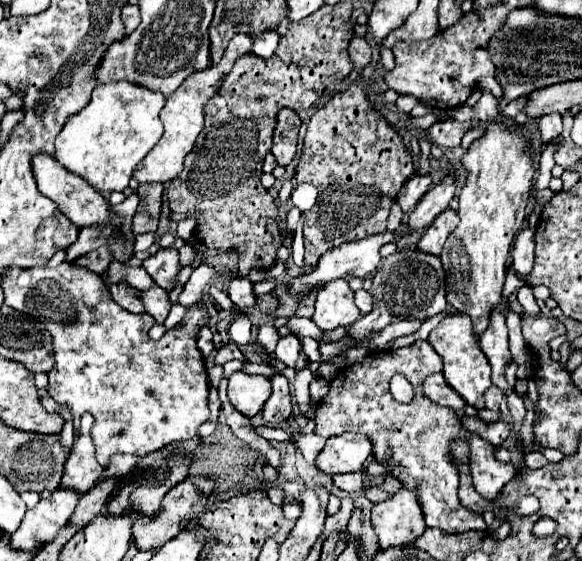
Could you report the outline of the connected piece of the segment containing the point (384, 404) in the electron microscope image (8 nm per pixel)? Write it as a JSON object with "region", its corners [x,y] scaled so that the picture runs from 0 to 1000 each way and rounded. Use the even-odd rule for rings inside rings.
{"region":[[[737,610],[644,627],[631,635],[620,652],[582,660],[582,667],[565,684],[565,702],[545,724],[541,774],[555,781],[582,777],[589,770],[620,770],[634,777],[644,816],[665,827],[672,841],[692,859],[692,866],[716,881],[730,916],[730,934],[737,941],[754,941],[771,952],[837,945],[826,916],[792,906],[785,888],[789,831],[771,806],[775,791],[785,784],[802,788],[809,802],[806,834],[813,863],[833,888],[851,888],[861,870],[888,845],[888,834],[878,824],[857,824],[851,816],[854,799],[844,788],[809,777],[802,766],[796,766],[782,731],[771,731],[771,724],[751,724],[751,717],[737,717],[737,709],[727,706],[723,681],[730,670],[747,663],[758,663],[758,635],[744,624],[744,617],[737,617]],[[682,663],[696,667],[713,692],[713,709],[706,720],[682,720],[668,699],[668,677]]]}

